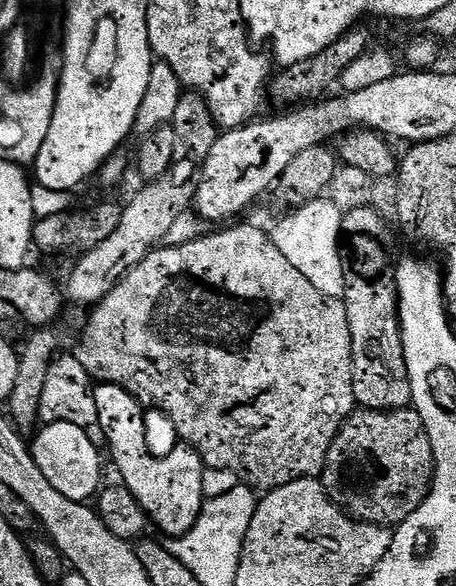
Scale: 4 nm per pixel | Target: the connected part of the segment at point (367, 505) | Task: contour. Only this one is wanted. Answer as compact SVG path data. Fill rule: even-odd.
M412 408L403 410L363 410L354 409L341 425L327 452L325 470L319 475L327 496L338 508L344 510L358 522L374 522L376 526L396 527L405 521L411 512L423 504L433 484L433 449L427 436L427 428L417 411Z

